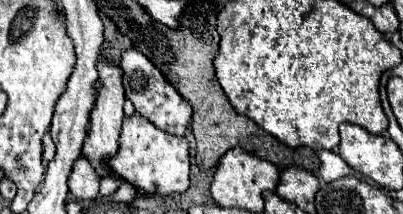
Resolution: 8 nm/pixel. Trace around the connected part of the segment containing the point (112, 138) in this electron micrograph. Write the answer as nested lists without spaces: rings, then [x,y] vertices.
[[[100,58],[100,62],[98,62],[98,76],[100,76],[100,82],[104,84],[104,88],[100,90],[96,106],[90,112],[90,124],[92,126],[90,126],[90,132],[88,132],[86,140],[84,140],[82,154],[90,160],[90,164],[96,168],[96,172],[100,176],[108,176],[108,168],[102,164],[102,158],[104,156],[112,156],[118,150],[118,138],[120,138],[120,128],[122,128],[122,118],[124,118],[124,112],[122,112],[122,104],[124,104],[122,70],[118,66],[114,66],[110,60]]]

